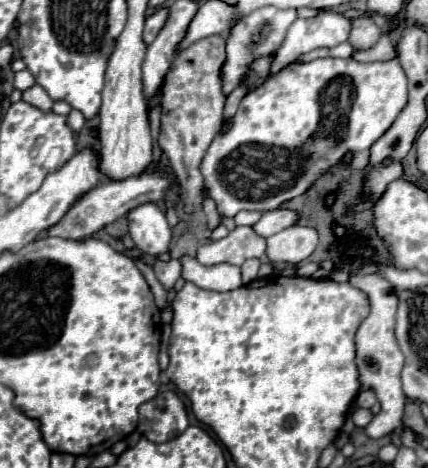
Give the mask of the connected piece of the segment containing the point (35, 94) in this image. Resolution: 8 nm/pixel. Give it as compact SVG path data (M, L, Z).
M39 84L27 88L23 92L23 100L29 102L29 104L33 104L33 106L37 106L37 108L41 108L41 110L45 110L45 112L51 110L51 106L53 106L53 100L49 98L49 94Z

